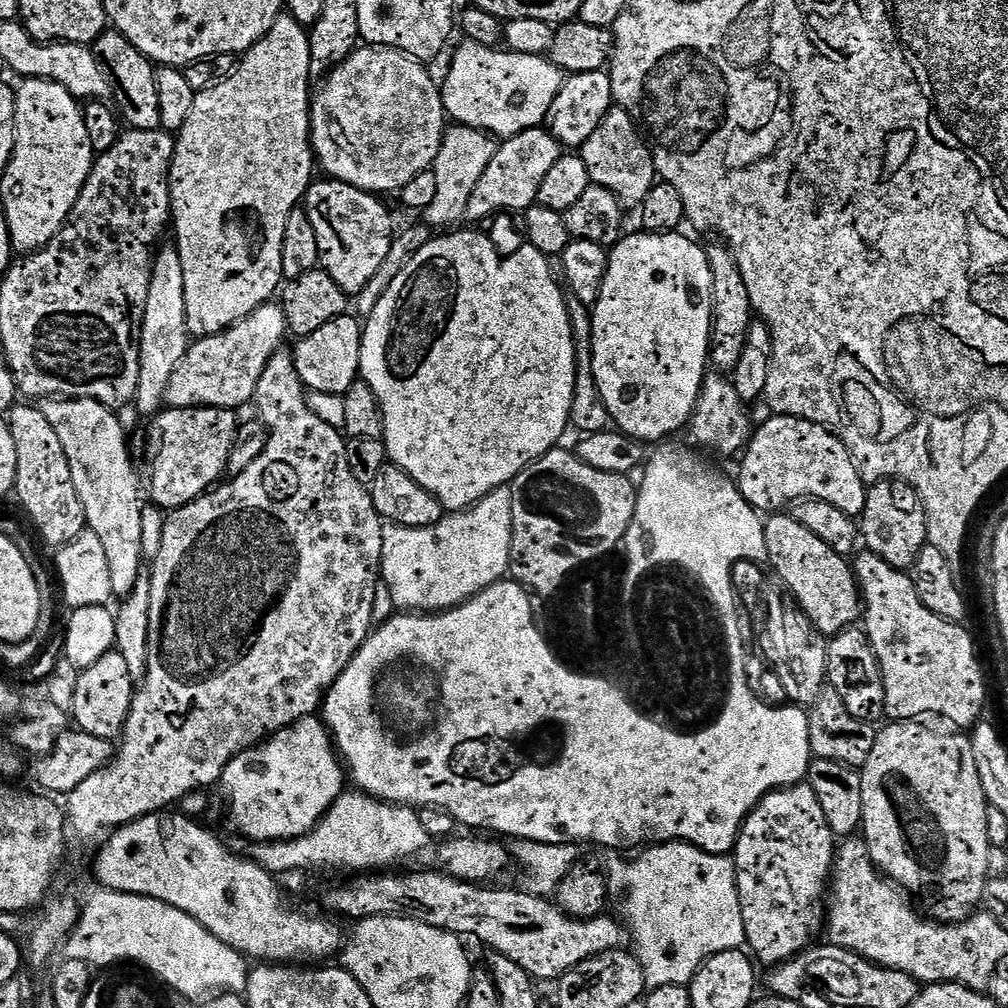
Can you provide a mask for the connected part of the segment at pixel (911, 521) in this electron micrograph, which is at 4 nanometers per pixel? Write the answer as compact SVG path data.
M882 480L871 485L868 504L862 513L864 540L871 551L897 570L908 570L915 565L924 548L929 547L928 509L920 495L902 480Z

